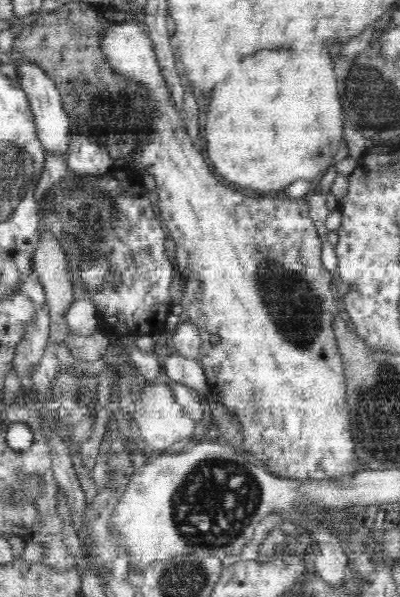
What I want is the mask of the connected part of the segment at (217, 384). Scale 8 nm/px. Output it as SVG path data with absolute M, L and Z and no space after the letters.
M126 22L121 27L111 29L107 33L107 37L103 39L103 51L115 70L121 70L124 75L128 75L128 77L132 77L132 79L136 79L140 83L147 84L147 88L153 92L157 108L161 112L161 117L155 121L157 135L153 137L153 141L149 145L143 147L143 151L135 157L135 163L131 163L128 168L134 171L141 171L145 168L155 178L158 189L160 219L162 223L167 225L167 229L169 229L168 235L177 242L175 245L177 246L175 257L176 268L180 273L179 278L181 278L184 284L184 295L180 305L189 316L188 322L193 323L199 328L202 343L198 357L201 359L199 362L205 368L205 375L211 388L210 390L219 397L218 400L225 404L225 407L231 409L242 425L244 437L242 443L243 453L258 463L267 463L269 465L267 469L273 475L277 475L277 477L314 481L315 483L325 483L326 481L326 483L336 483L336 485L343 485L343 481L347 483L345 479L351 479L351 477L363 473L369 467L365 466L365 462L359 458L355 447L355 440L353 440L353 433L351 433L351 416L346 391L344 390L342 362L337 352L334 331L332 330L333 319L335 319L333 315L337 313L338 307L335 307L335 303L321 305L321 297L315 295L315 291L313 291L315 289L313 281L317 281L319 287L325 287L329 283L329 270L324 269L321 259L322 241L315 229L315 222L313 222L313 218L309 214L310 209L307 199L305 197L291 199L291 197L282 193L253 193L242 187L222 183L217 178L217 173L211 171L211 167L205 163L203 156L197 153L197 150L190 142L185 128L183 128L183 122L179 120L178 115L174 112L174 107L172 107L172 102L168 96L165 82L161 78L161 71L159 71L148 36L144 35L134 23Z

